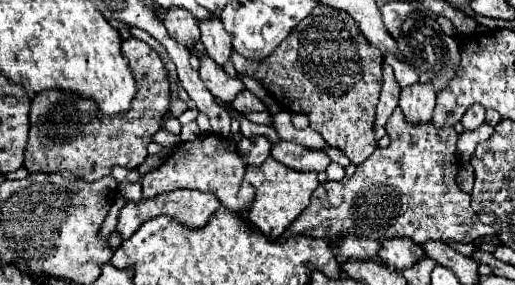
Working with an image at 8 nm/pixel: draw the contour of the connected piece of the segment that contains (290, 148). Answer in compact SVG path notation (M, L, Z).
M279 139L271 147L271 157L295 171L321 173L331 163L331 159L323 151L313 151L313 149L307 149L303 145L291 143L291 141L283 141L283 139Z

